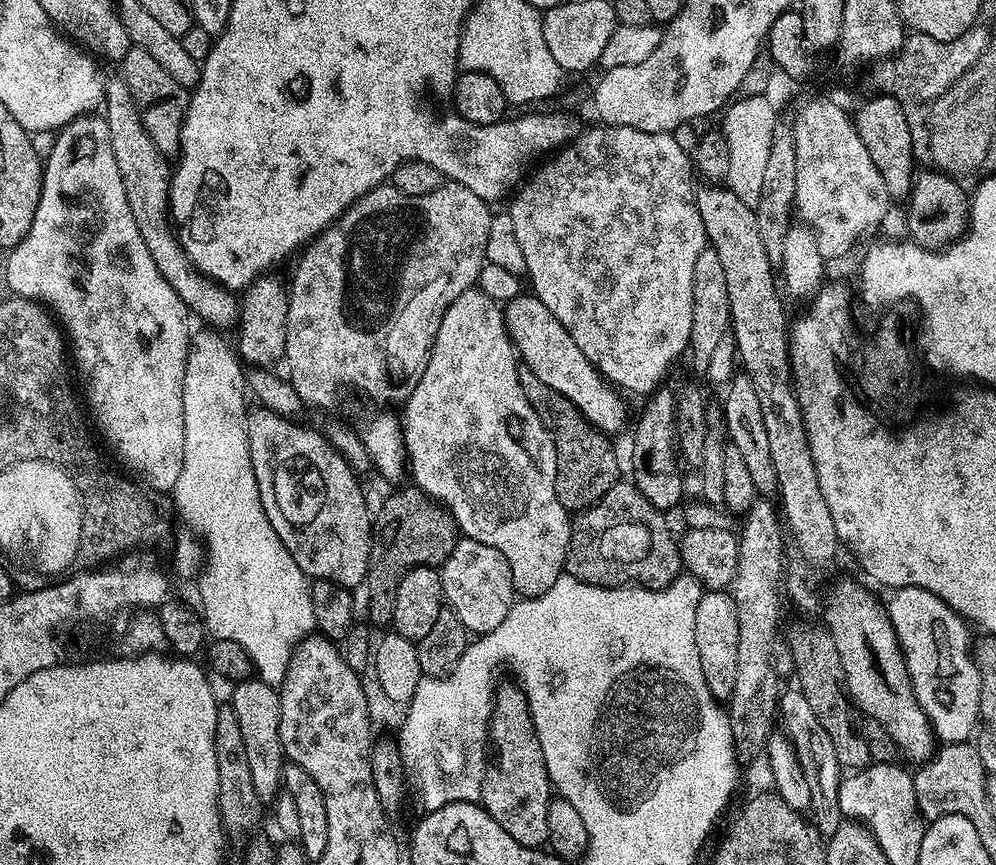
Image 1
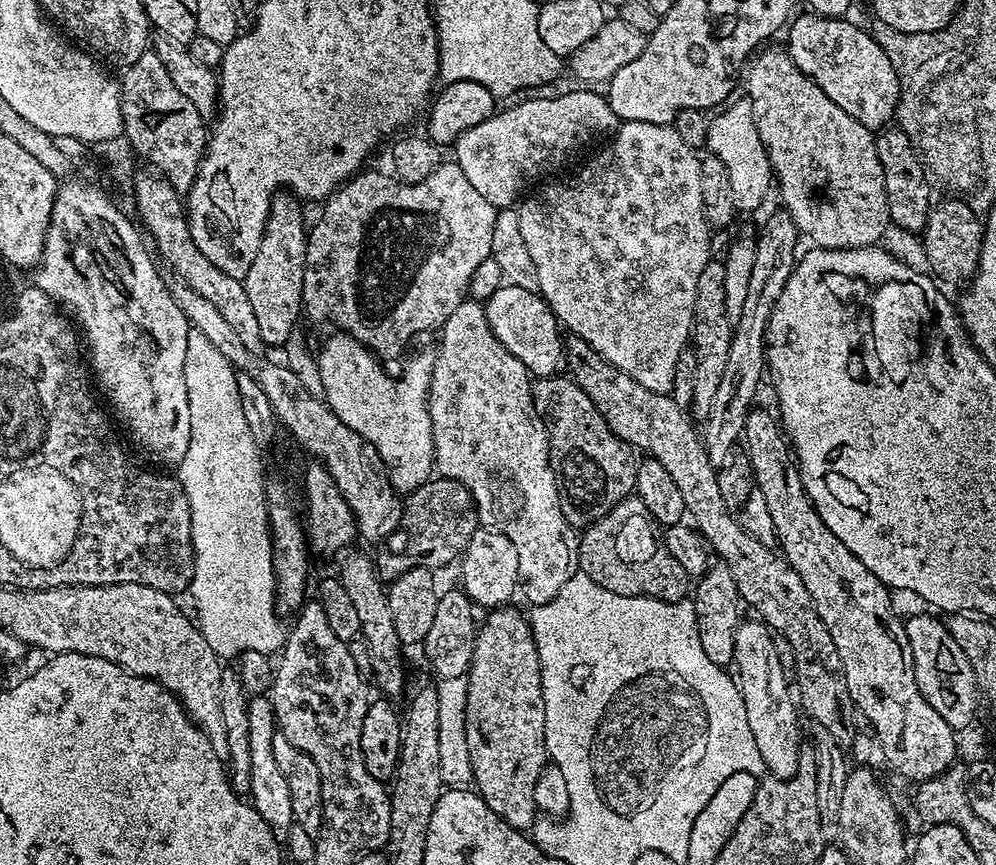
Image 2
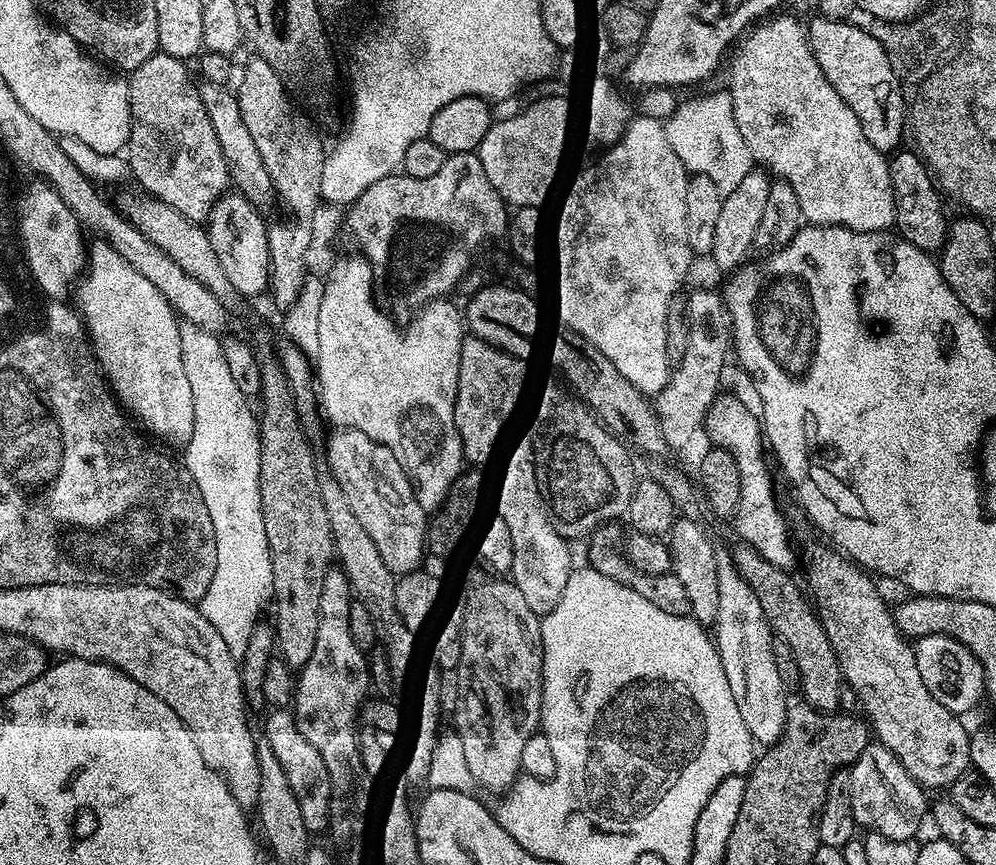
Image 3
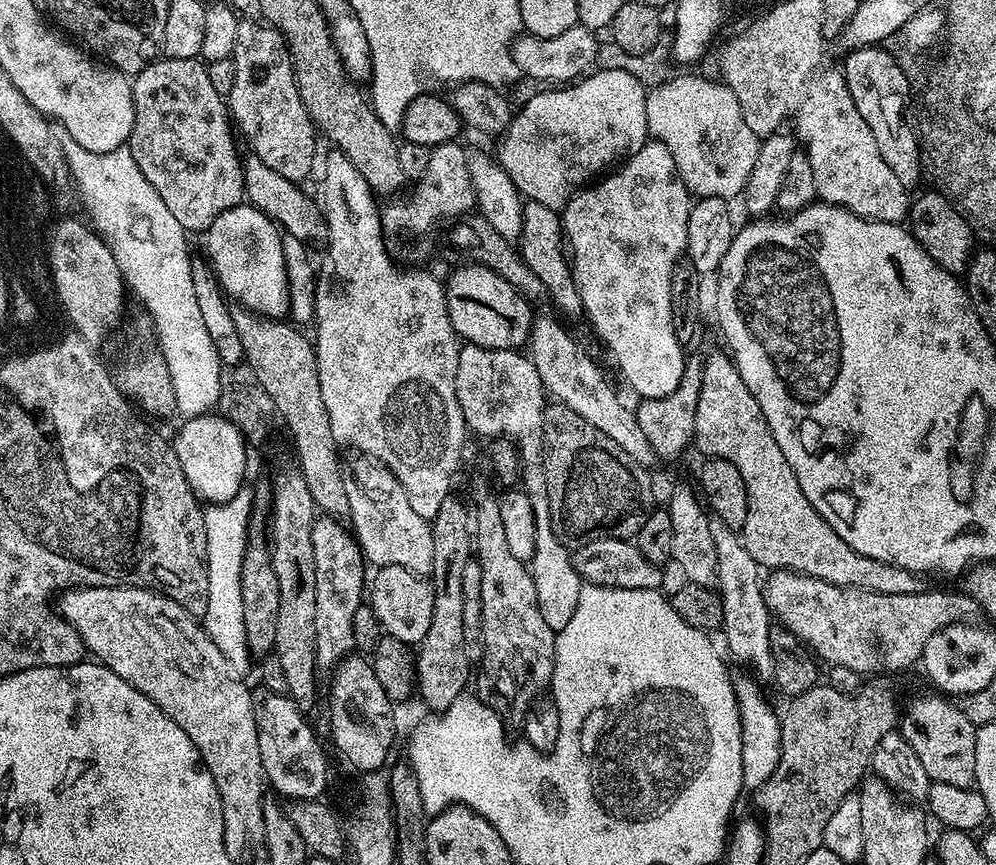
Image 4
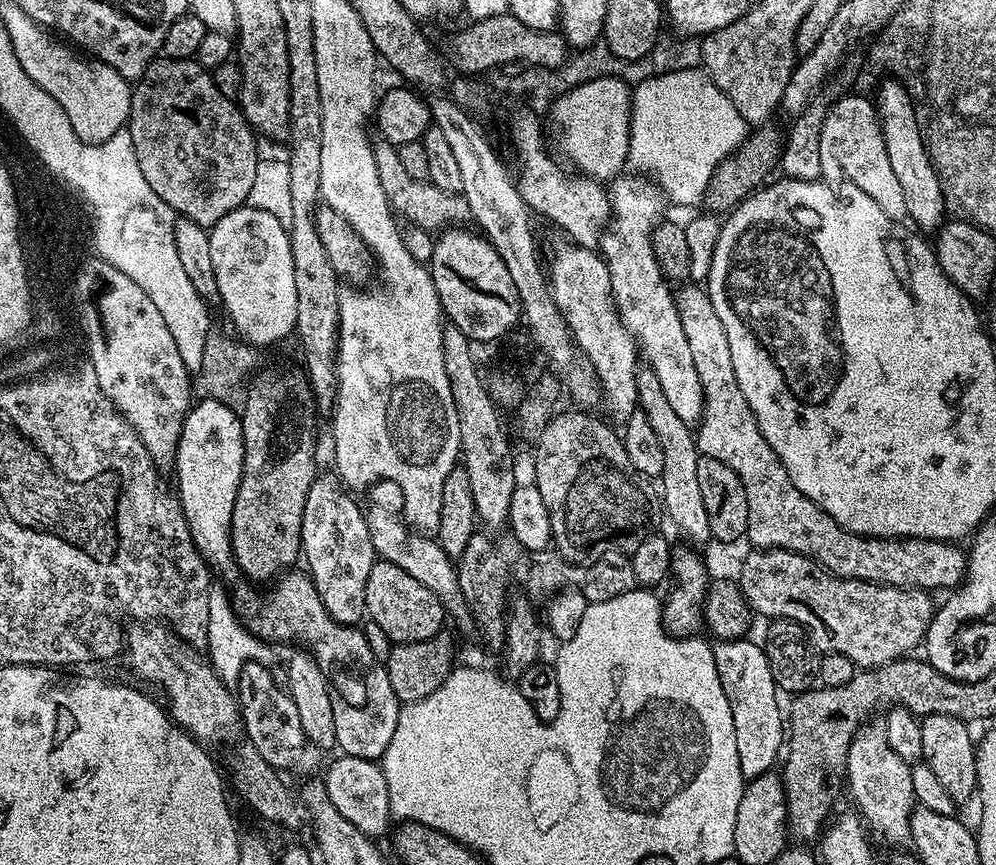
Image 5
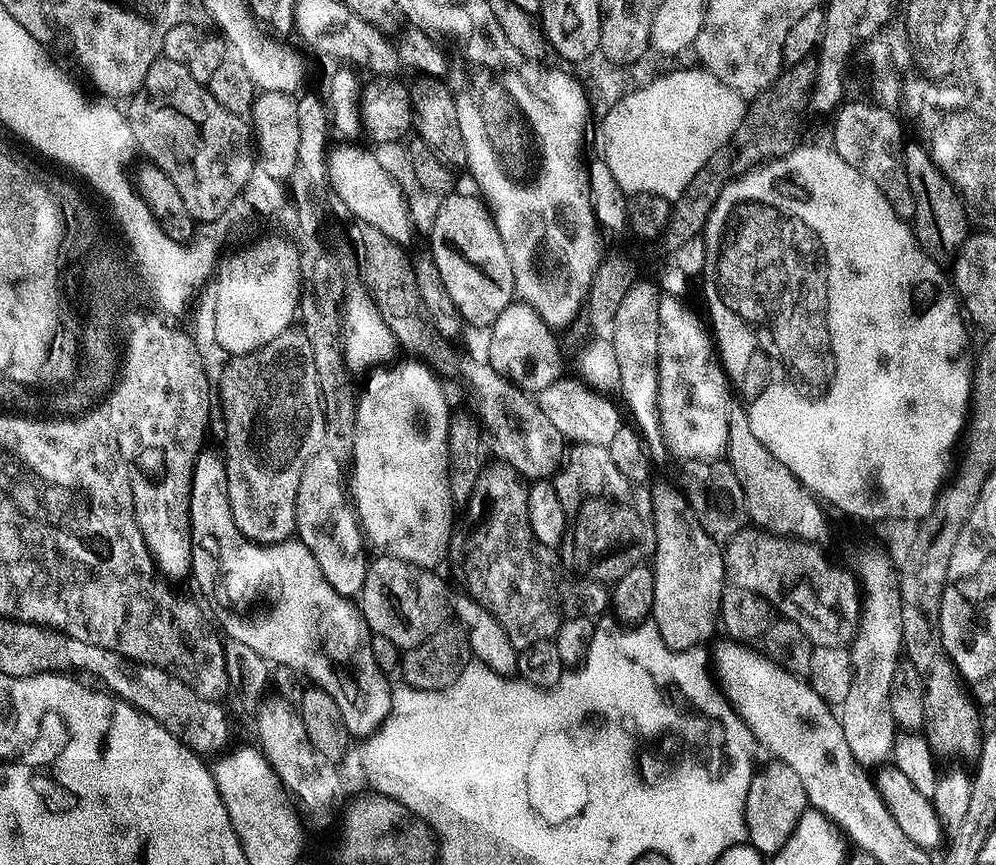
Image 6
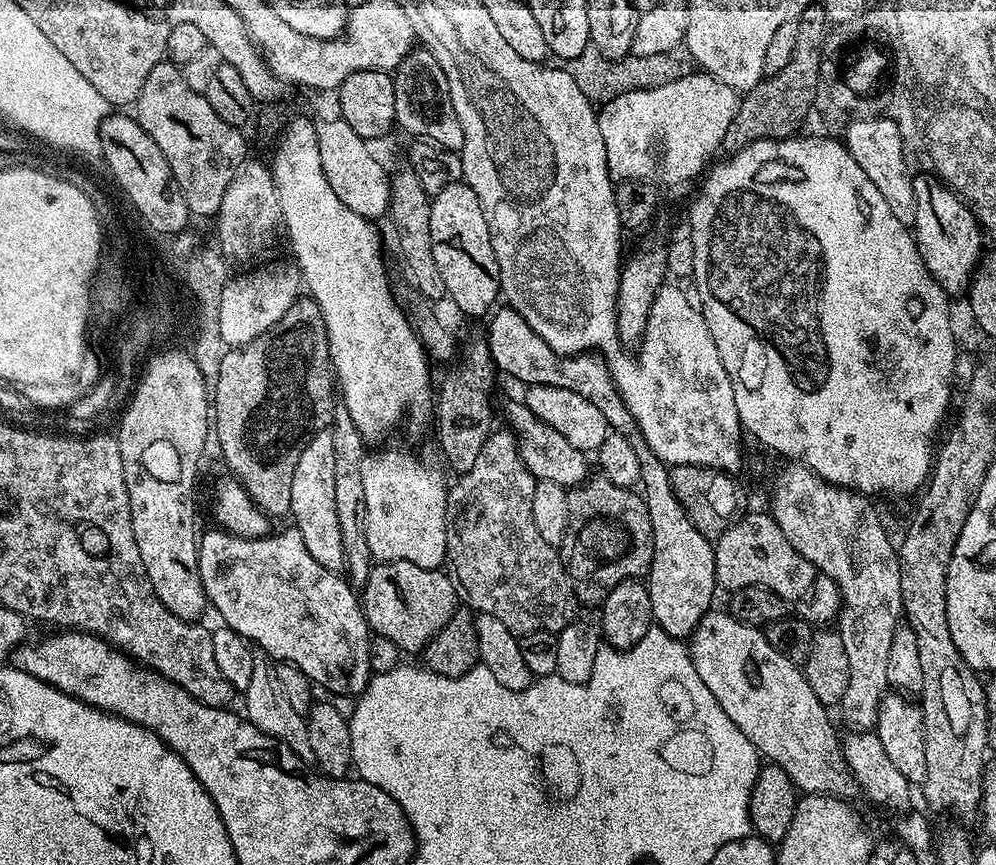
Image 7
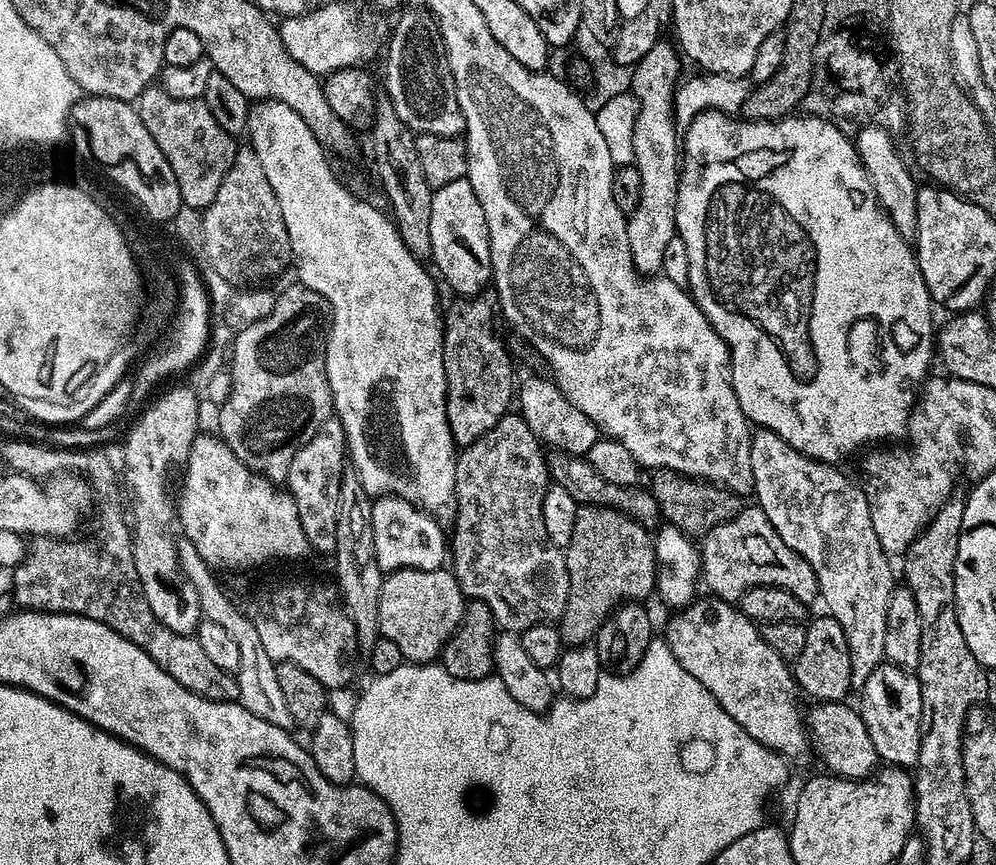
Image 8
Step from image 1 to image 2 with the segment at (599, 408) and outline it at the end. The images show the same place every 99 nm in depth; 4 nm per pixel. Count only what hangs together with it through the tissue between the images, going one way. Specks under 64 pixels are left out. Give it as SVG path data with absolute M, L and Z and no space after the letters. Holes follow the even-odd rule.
M505 282L498 290L494 290L494 294L490 294L488 300L483 301L483 306L486 310L486 322L490 330L494 330L494 338L498 338L498 342L502 342L502 346L506 346L506 350L510 350L510 354L514 354L514 358L518 358L518 362L522 362L522 366L526 366L526 370L533 377L552 378L559 373L556 372L559 368L561 371L565 367L564 340L562 335L560 336L561 325L539 292L522 290L522 286Z

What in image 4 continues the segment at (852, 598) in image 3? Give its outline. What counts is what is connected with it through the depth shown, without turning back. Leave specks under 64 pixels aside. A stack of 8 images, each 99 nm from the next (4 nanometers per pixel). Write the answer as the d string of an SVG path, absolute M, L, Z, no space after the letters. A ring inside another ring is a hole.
M940 694L932 695L936 696L916 696L905 708L903 705L898 716L898 731L913 750L918 761L922 762L923 769L926 770L932 782L946 782L946 786L958 786L959 788L973 787L976 782L974 746L976 745L977 725L972 724L970 718L966 718L966 714L962 714L959 703Z

